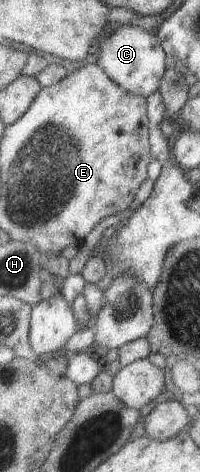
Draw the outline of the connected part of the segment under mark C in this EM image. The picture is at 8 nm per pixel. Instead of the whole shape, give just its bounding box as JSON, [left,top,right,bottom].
[95,26,166,97]

